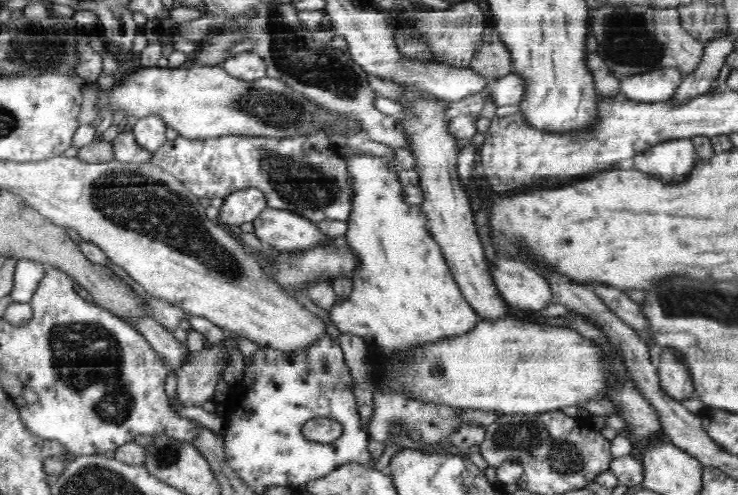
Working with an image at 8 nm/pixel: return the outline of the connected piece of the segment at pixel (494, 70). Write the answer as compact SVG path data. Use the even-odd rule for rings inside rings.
M496 38L476 50L469 68L483 78L496 80L512 73L512 58L505 45Z

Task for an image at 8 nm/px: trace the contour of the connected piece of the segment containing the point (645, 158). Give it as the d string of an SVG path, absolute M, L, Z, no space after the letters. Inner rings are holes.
M672 139L655 144L647 151L634 155L630 159L630 163L631 167L636 168L636 170L640 170L644 174L654 174L662 182L682 182L688 172L695 170L698 158L699 156L691 139Z

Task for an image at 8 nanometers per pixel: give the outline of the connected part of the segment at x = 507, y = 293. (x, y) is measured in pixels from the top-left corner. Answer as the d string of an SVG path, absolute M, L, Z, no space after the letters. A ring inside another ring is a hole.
M498 260L492 268L496 290L507 304L528 314L544 310L555 298L540 274L518 260Z

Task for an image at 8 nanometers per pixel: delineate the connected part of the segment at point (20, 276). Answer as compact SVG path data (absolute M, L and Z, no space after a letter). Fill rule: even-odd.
M28 259L19 260L14 270L14 288L11 297L13 302L30 303L42 280L47 265Z

